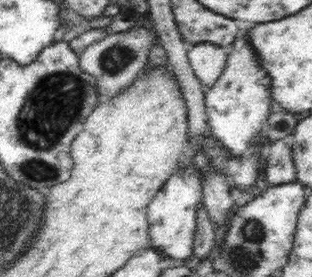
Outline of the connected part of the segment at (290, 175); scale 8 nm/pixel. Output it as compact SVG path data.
M282 140L271 142L265 152L264 174L268 184L284 185L296 183L296 166L292 158L292 147Z

